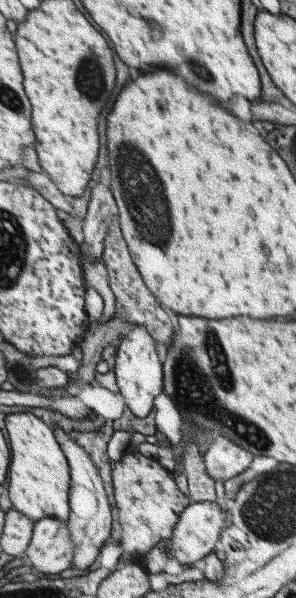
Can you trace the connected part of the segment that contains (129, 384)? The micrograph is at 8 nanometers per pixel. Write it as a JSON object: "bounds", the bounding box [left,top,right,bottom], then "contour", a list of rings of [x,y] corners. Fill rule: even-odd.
{"bounds":[115,326,165,418],"contour":[[[135,326],[122,336],[115,359],[115,378],[119,392],[126,398],[126,406],[139,416],[146,418],[154,410],[154,400],[165,391],[163,361],[164,353],[144,326]]]}

